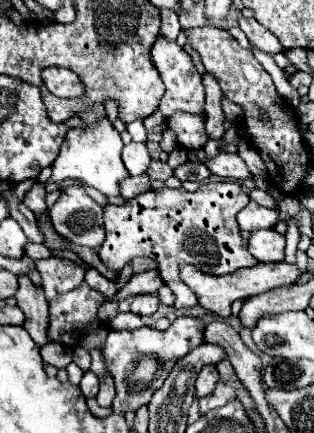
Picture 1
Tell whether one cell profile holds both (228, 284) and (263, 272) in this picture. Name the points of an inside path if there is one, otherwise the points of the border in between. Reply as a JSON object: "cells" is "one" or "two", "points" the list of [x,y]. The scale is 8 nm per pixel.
{"cells":"one","points":[[245,282]]}

